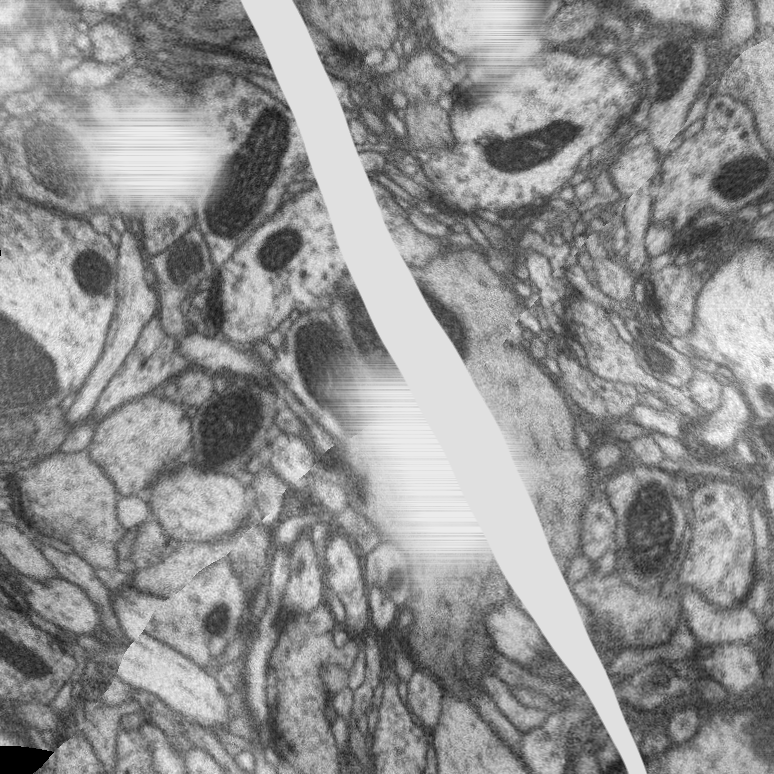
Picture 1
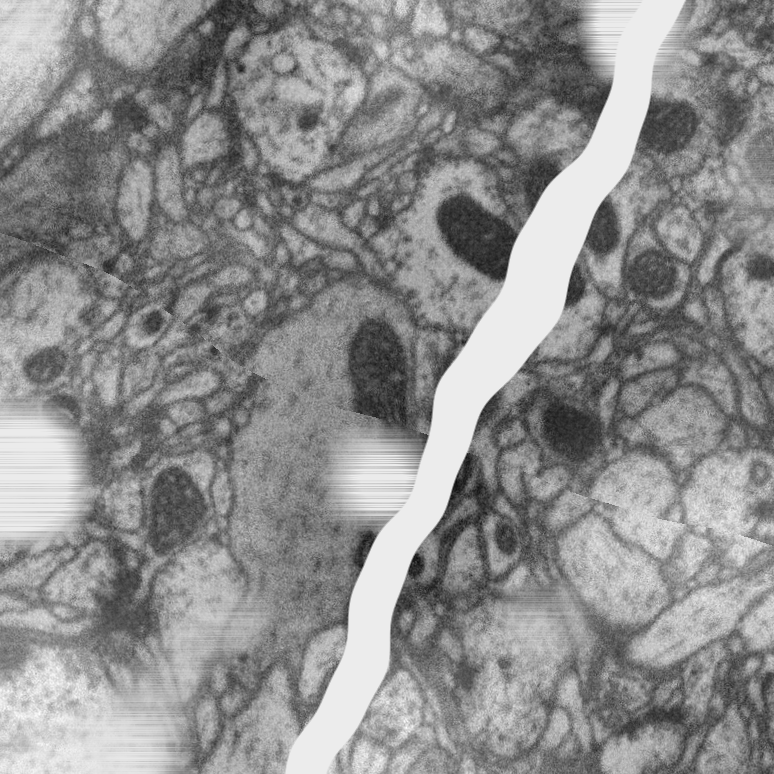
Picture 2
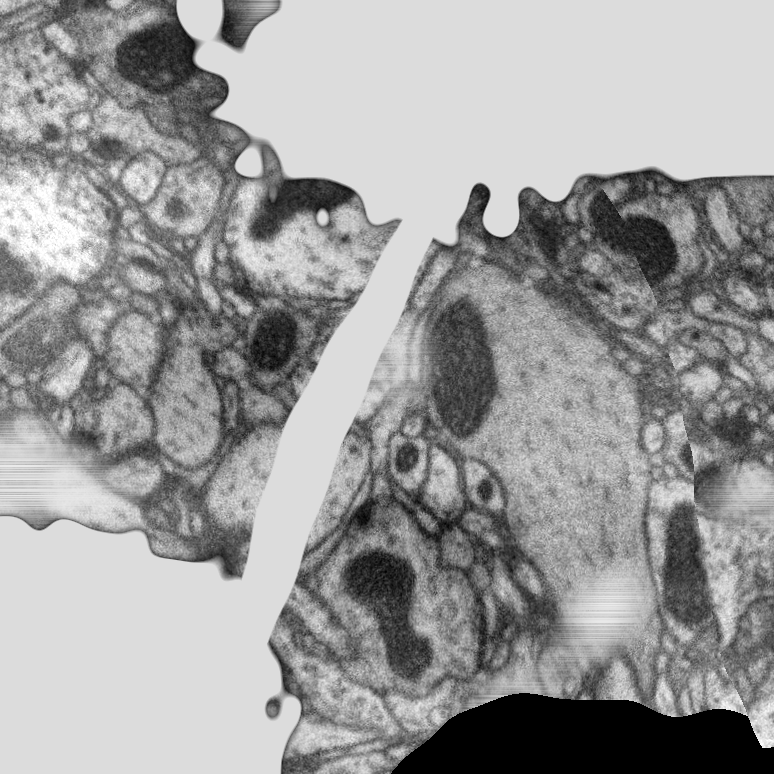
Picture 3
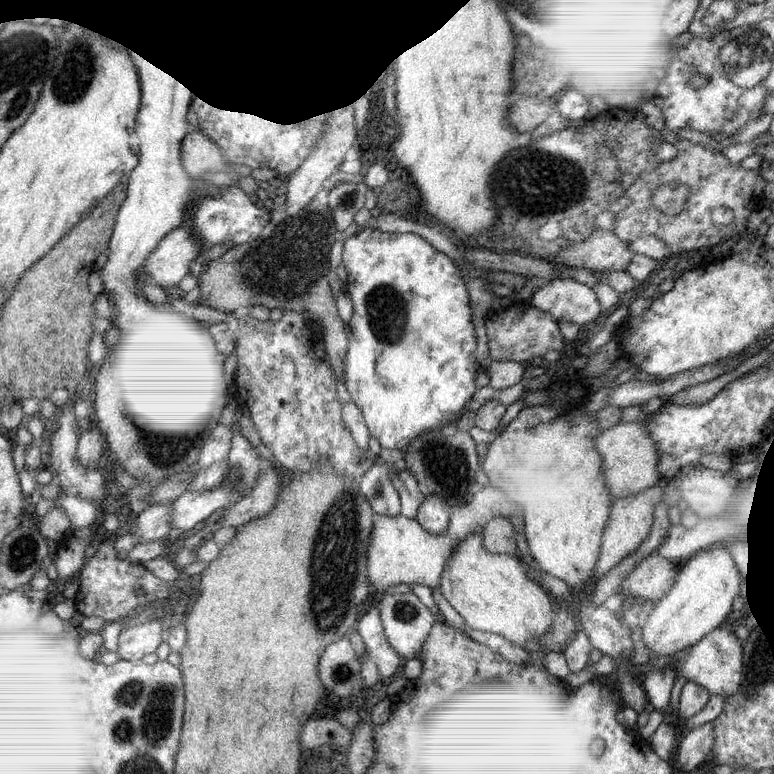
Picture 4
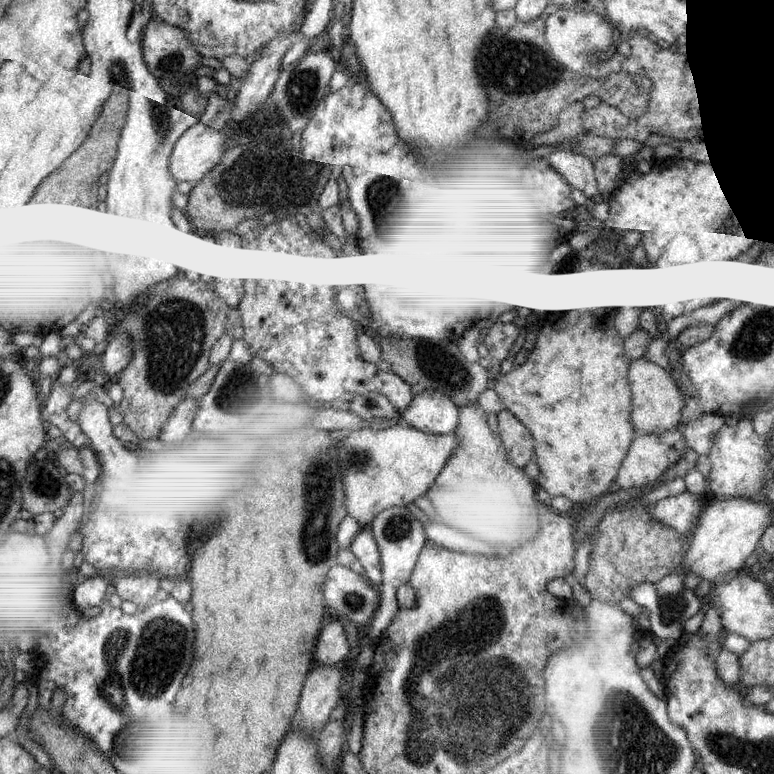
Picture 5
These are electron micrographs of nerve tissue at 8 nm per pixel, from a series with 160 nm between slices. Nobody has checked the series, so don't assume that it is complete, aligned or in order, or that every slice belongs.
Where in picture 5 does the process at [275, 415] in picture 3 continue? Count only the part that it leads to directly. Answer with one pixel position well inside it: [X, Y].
[520, 445]

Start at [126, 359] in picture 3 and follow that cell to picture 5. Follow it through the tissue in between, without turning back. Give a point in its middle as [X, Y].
[658, 405]

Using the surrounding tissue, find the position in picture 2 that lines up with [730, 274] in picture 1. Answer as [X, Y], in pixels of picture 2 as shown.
[18, 227]

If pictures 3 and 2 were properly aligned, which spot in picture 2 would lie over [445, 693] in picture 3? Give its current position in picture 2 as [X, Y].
[498, 754]

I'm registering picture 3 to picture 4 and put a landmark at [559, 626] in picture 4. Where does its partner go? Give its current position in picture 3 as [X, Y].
[207, 492]

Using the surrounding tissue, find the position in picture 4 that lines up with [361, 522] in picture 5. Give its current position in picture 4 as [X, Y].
[370, 604]

